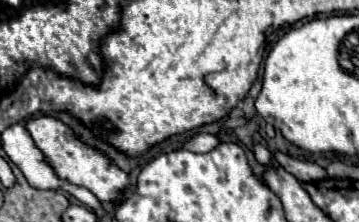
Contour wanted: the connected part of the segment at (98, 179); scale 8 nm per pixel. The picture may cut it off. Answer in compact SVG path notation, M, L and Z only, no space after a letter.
M54 116L30 118L26 120L26 130L30 132L36 148L44 154L44 160L50 164L50 168L56 172L60 180L66 180L74 186L88 188L100 202L112 202L126 190L128 174L122 172L118 166L114 166L108 154L78 140L74 136L74 130L68 124L64 124L60 118Z

